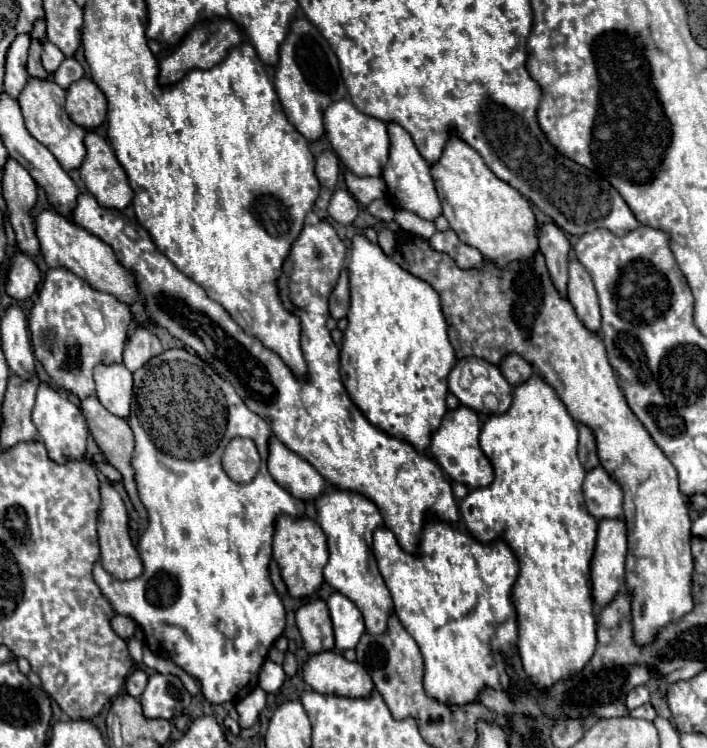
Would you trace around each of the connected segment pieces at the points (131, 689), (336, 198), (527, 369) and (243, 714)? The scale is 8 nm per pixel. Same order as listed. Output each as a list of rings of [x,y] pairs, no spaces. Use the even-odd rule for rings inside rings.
[[[134,670],[134,672],[126,678],[126,694],[134,696],[134,698],[140,698],[140,694],[142,694],[144,688],[146,688],[146,680],[148,680],[146,672]]]
[[[336,190],[330,200],[328,214],[340,224],[352,224],[358,216],[358,202],[348,190]]]
[[[516,354],[506,356],[500,364],[500,370],[502,370],[504,378],[508,380],[508,384],[512,384],[512,386],[520,386],[522,382],[526,382],[532,376],[532,366],[522,356],[516,356]]]
[[[254,688],[246,698],[238,702],[238,714],[240,714],[238,724],[242,730],[252,728],[258,722],[258,716],[264,704],[266,704],[266,692],[262,688]]]

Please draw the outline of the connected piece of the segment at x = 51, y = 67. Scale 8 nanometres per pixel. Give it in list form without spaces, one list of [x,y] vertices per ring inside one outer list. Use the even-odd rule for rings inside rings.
[[[46,40],[42,44],[42,66],[44,66],[44,70],[48,74],[52,74],[60,66],[62,60],[64,60],[64,54],[60,52],[60,48],[56,48],[52,42]]]

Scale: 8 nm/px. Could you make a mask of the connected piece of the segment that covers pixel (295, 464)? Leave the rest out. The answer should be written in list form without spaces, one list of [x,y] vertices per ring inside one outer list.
[[[272,436],[268,468],[272,478],[300,500],[314,502],[328,490],[328,482],[316,472],[316,468],[288,450],[276,436]]]

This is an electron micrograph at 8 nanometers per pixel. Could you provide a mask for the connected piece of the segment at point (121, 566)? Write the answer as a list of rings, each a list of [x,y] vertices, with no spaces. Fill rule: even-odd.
[[[100,484],[100,494],[102,494],[102,504],[98,510],[98,536],[100,536],[100,562],[104,570],[114,576],[116,580],[134,580],[142,576],[144,566],[140,560],[140,554],[136,552],[130,534],[128,534],[128,514],[126,506],[120,498],[120,494],[114,490],[112,484]]]

